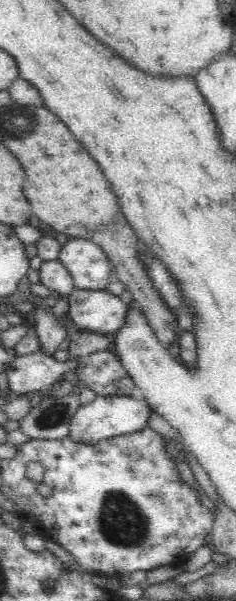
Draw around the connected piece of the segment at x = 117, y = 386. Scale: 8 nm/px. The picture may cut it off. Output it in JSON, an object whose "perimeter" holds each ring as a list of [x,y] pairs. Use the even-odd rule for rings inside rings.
{"perimeter":[[[97,351],[83,356],[73,371],[81,387],[88,387],[96,395],[129,396],[134,388],[127,370],[115,352]]]}

